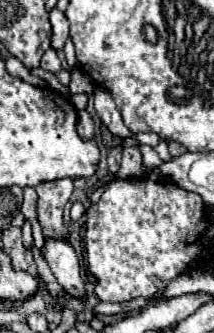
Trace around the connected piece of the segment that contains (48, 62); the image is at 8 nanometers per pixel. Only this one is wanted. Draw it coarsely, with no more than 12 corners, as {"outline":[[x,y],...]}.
{"outline":[[53,48],[43,54],[41,68],[57,74],[61,60]]}

